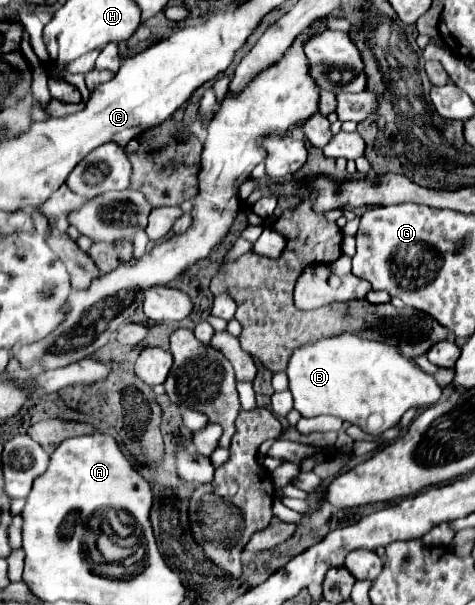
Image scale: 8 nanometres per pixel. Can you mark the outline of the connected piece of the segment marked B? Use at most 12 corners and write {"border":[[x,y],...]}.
{"border":[[354,333],[294,351],[302,417],[378,435],[440,385],[400,349]]}

